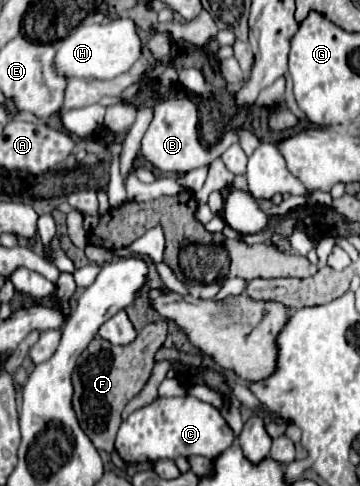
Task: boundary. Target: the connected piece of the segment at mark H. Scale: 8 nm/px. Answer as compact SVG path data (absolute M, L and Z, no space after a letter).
M115 18L105 24L79 24L57 44L55 68L63 76L109 80L127 72L141 58L141 38L131 18Z

